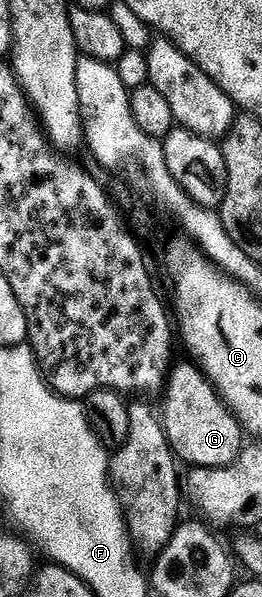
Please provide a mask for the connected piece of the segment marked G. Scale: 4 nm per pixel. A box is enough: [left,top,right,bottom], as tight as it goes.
[161,362,245,468]

